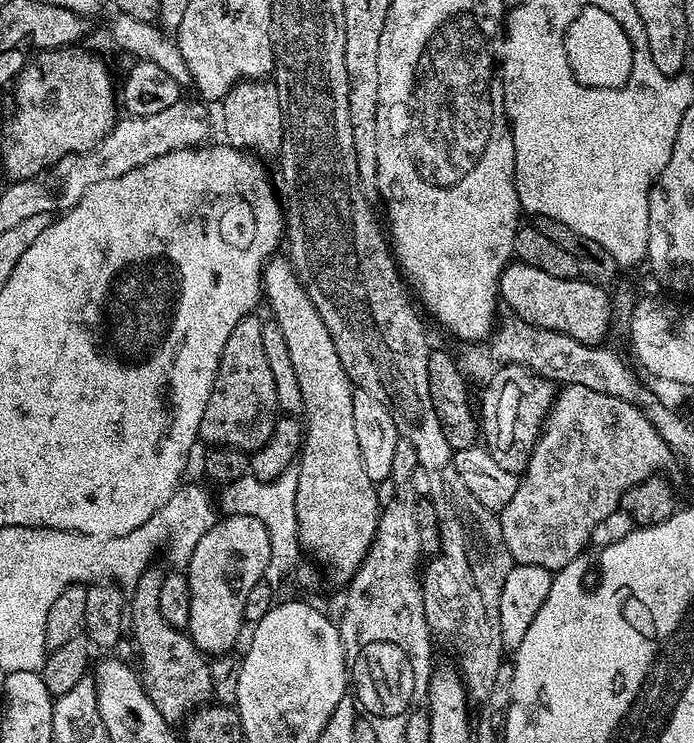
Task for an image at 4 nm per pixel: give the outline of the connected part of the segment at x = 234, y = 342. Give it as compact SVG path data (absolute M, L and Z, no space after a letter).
M253 314L242 318L220 355L220 365L206 410L202 410L199 439L205 445L221 448L255 450L272 437L276 428L276 376L272 373L273 361L269 360L262 346L262 320Z

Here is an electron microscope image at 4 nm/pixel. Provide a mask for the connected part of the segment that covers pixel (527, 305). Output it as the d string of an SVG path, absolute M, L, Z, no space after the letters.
M510 262L500 276L499 299L513 317L566 334L583 344L603 345L612 324L612 308L614 312L613 297L604 292L607 291L601 285L591 284L587 278L553 278L534 266Z

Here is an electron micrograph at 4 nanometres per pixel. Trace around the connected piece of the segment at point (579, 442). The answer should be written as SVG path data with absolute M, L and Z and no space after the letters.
M569 384L561 387L556 393L556 401L548 411L548 417L544 419L544 428L536 440L536 445L534 445L532 453L528 456L528 467L524 469L519 477L520 485L518 490L514 490L514 498L510 498L510 502L506 502L504 509L498 513L500 525L502 526L502 538L506 538L506 550L510 550L513 561L517 564L542 566L547 572L553 574L559 572L570 562L581 559L582 553L580 551L586 546L589 547L594 534L594 526L598 526L598 522L602 522L602 518L607 518L610 514L618 511L620 499L622 494L626 494L626 490L630 490L634 486L646 482L650 477L668 470L664 468L670 467L672 460L674 464L674 453L670 446L662 440L662 434L658 434L658 430L654 430L651 422L630 402L622 402L622 398L614 398L610 394L598 394L598 390L589 390L586 386Z

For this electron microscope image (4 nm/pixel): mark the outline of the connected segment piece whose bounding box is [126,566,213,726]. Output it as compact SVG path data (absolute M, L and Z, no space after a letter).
M156 566L148 567L140 575L138 582L131 585L126 616L130 621L130 632L136 635L136 648L140 651L138 675L144 683L146 694L150 702L158 706L158 714L162 714L168 724L176 726L187 721L197 708L213 699L212 670L205 653L201 652L187 631L170 626L170 622L162 618L158 597L162 591L163 577L164 572Z

